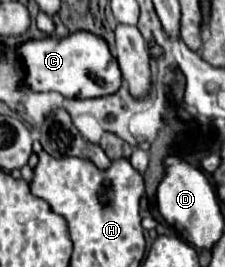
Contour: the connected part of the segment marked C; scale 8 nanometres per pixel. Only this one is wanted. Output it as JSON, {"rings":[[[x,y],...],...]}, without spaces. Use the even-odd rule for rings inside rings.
{"rings":[[[87,31],[71,33],[65,39],[43,37],[39,41],[27,41],[17,49],[17,59],[23,63],[23,67],[27,71],[27,81],[31,85],[31,89],[35,89],[35,91],[57,91],[69,99],[91,99],[91,97],[113,95],[119,91],[121,81],[123,81],[117,59],[113,55],[109,55],[107,41],[103,37],[99,37],[95,33],[87,33]]]}

